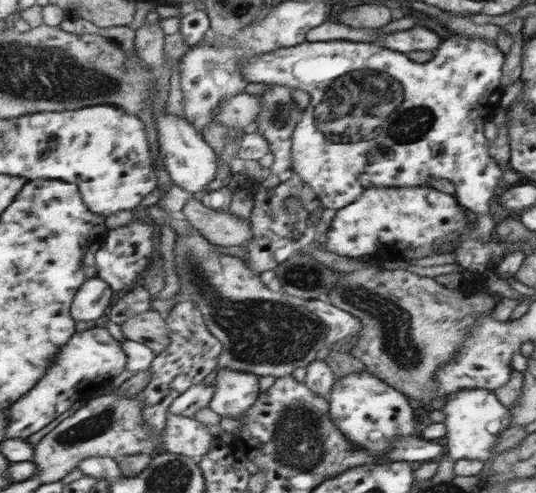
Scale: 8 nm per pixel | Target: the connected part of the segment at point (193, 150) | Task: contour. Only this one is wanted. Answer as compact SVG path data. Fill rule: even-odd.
M164 111L162 115L158 115L158 122L160 122L160 139L158 139L158 143L161 144L160 152L165 156L164 165L173 181L192 193L203 195L210 187L210 183L218 177L220 155L188 118L184 119Z

